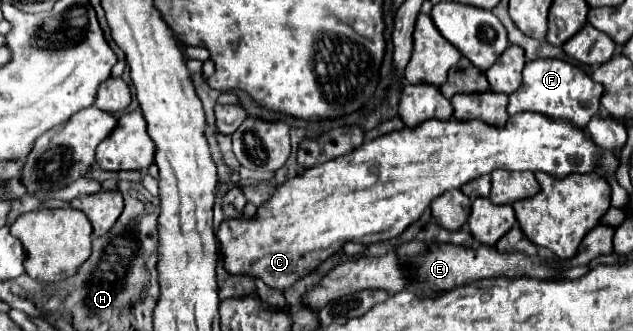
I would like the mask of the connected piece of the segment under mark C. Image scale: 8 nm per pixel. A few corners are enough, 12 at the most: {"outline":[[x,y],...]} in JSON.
{"outline":[[534,112],[424,122],[276,186],[216,230],[224,270],[286,290],[504,170],[596,168]]}

